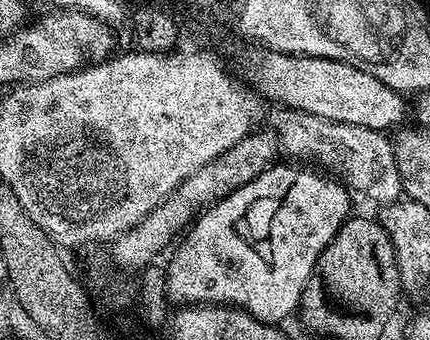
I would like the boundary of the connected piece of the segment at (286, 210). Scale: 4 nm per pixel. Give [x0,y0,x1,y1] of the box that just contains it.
[165,161,352,324]

